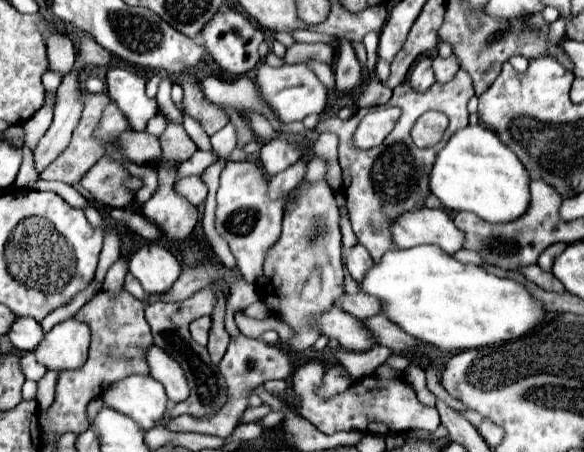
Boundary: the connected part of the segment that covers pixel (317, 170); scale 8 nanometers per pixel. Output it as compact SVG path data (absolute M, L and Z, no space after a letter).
M313 155L308 162L308 170L304 177L304 180L309 182L316 182L322 180L327 172L327 164L322 158Z

